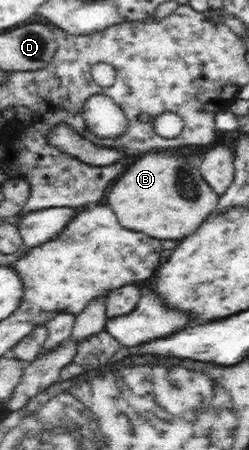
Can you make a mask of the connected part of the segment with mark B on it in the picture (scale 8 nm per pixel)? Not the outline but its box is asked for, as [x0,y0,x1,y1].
[108,150,220,240]

